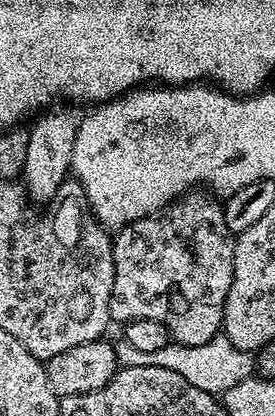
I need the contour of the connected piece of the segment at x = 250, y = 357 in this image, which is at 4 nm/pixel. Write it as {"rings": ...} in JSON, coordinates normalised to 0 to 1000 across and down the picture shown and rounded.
{"rings":[[[796,798],[771,817],[756,817],[756,827],[698,827],[695,832],[622,827],[578,837],[567,846],[505,846],[495,834],[451,817],[418,820],[411,837],[444,880],[611,885],[640,894],[640,904],[669,904],[684,923],[713,923],[713,933],[782,952],[815,952],[844,933],[858,933],[858,923],[913,906],[931,889],[927,853],[905,841],[858,837],[858,827],[844,827],[844,817],[829,817],[807,798]]]}

